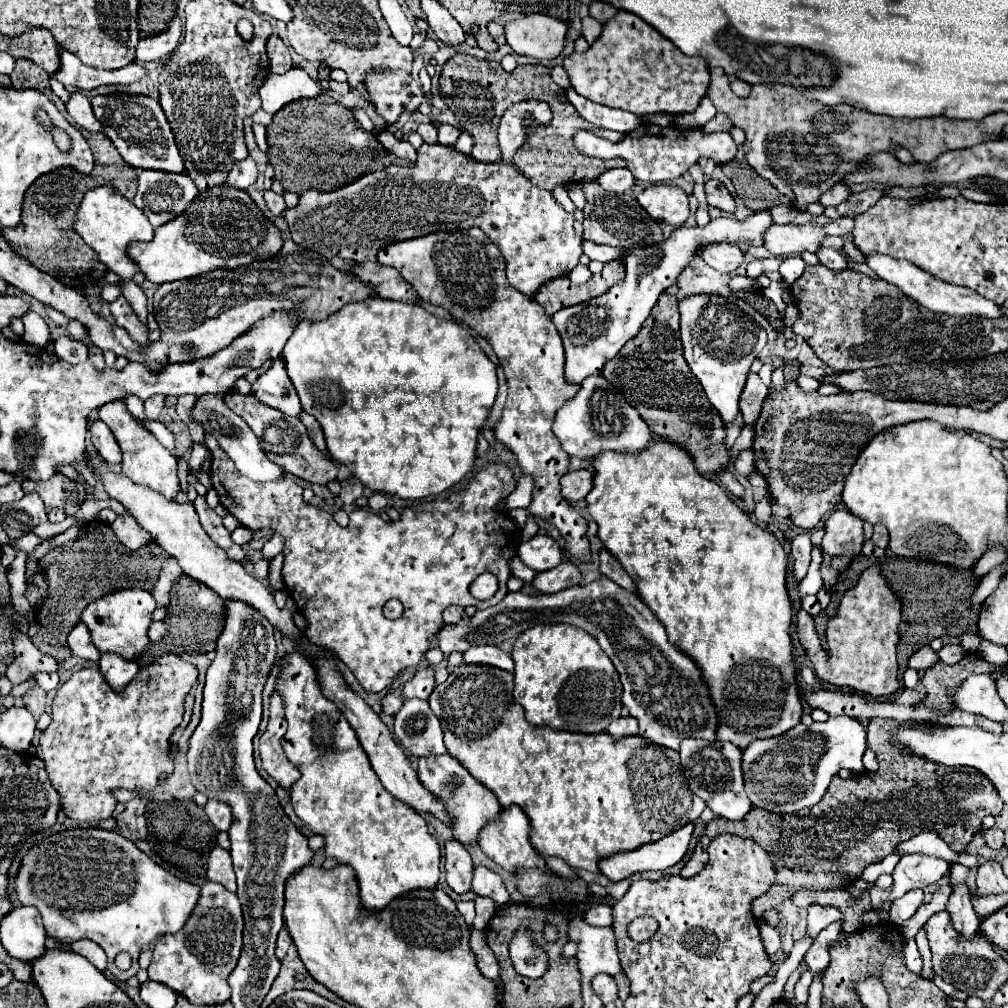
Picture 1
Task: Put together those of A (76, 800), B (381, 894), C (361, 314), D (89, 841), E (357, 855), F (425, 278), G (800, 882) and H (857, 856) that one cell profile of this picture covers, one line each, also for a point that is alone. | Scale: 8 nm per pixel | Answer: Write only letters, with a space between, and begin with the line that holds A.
A
B E
C
D
F
G H

